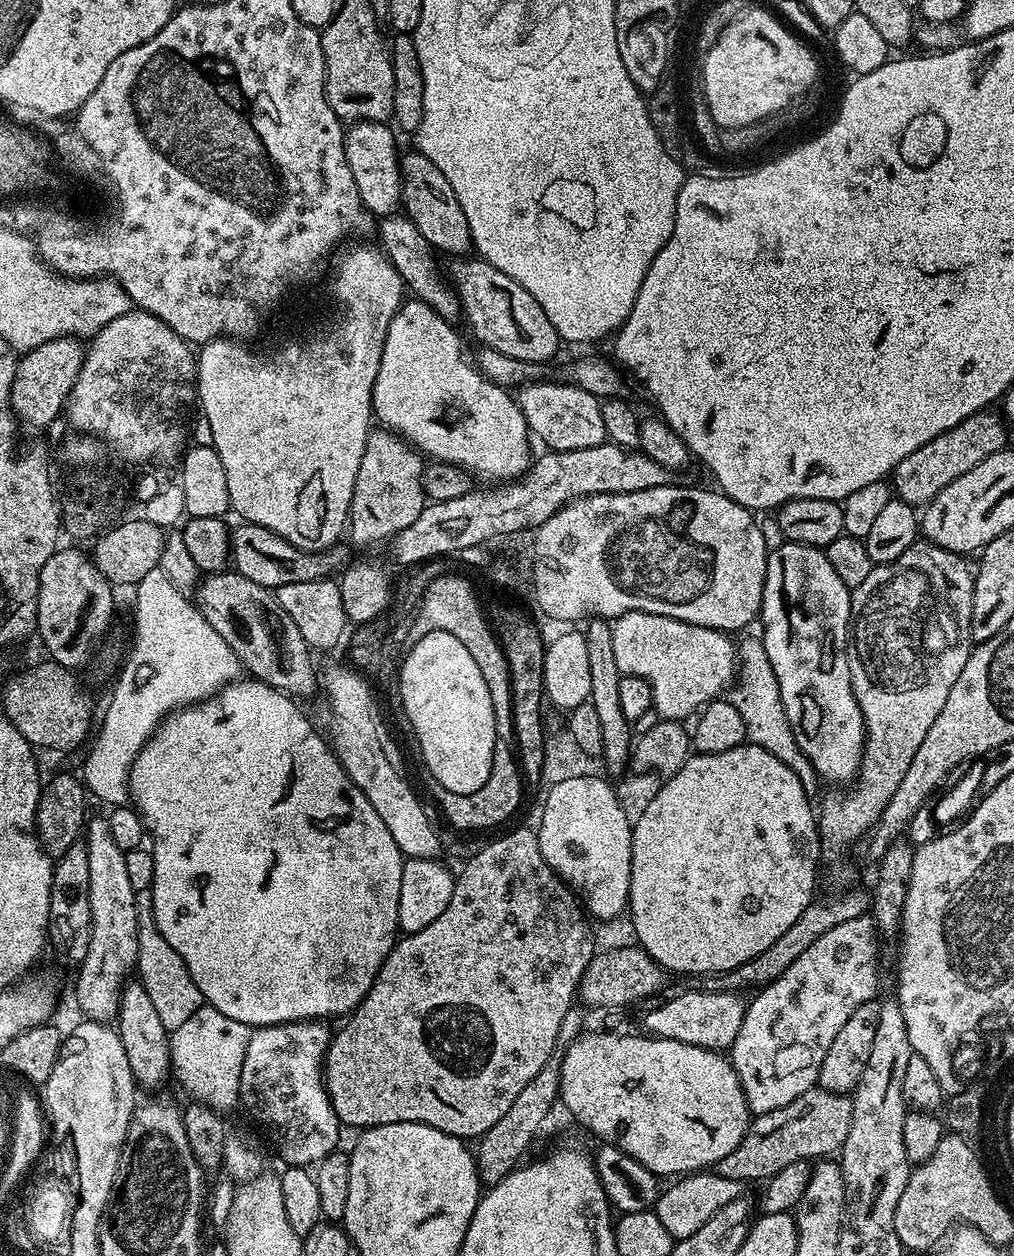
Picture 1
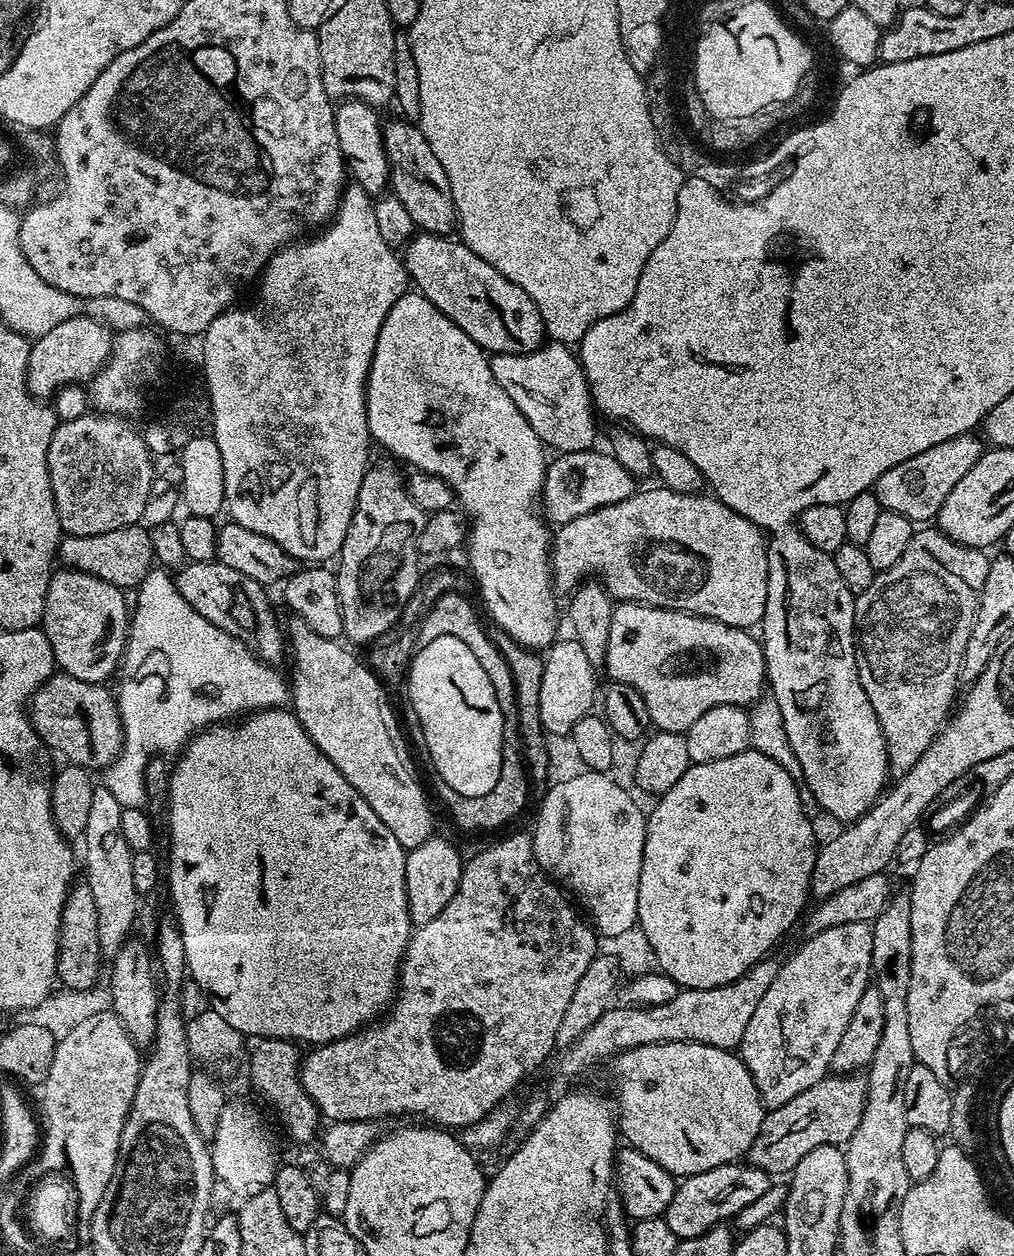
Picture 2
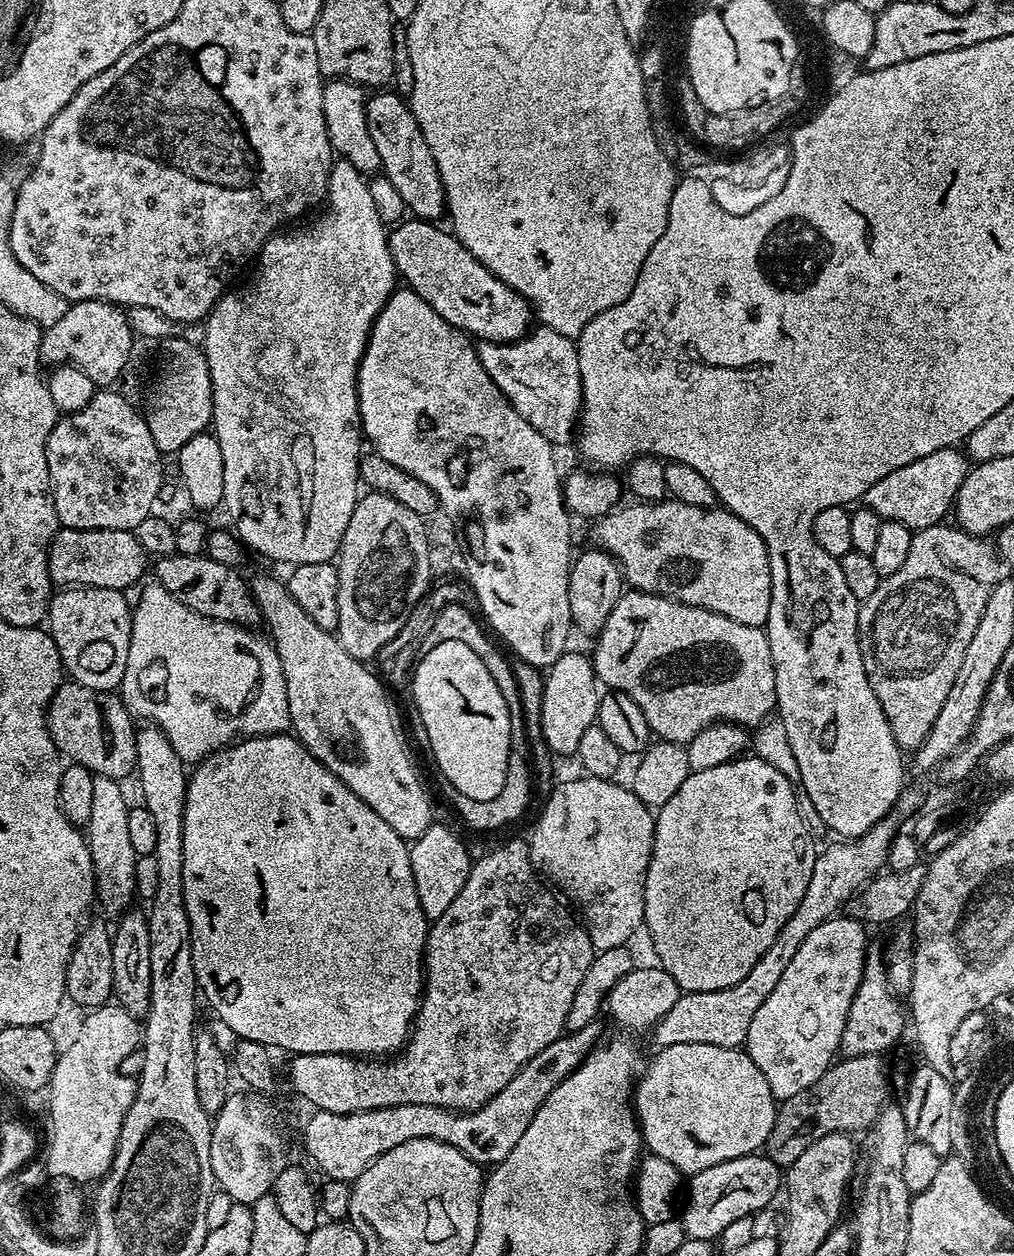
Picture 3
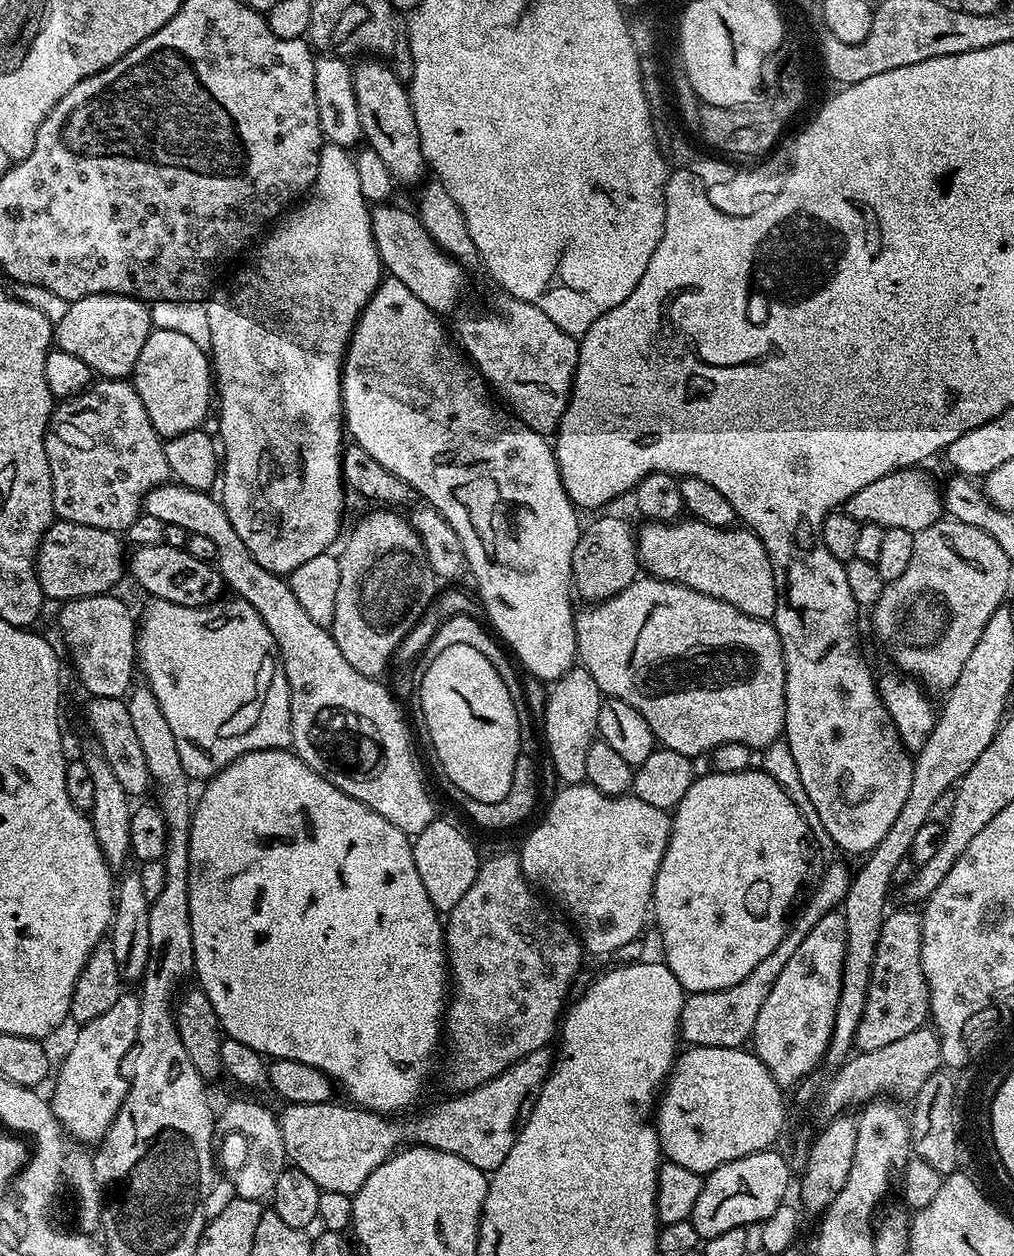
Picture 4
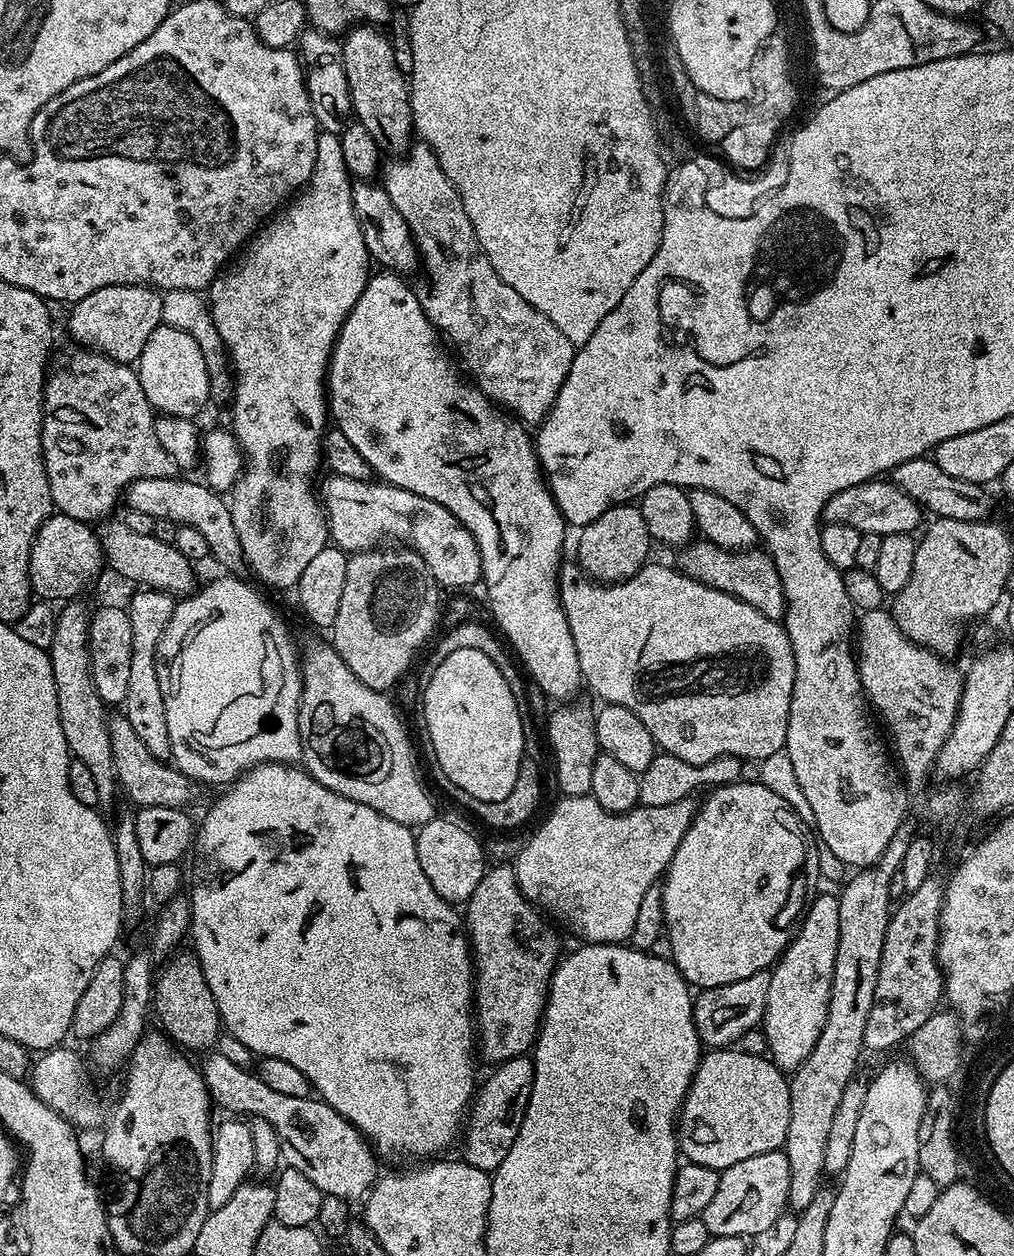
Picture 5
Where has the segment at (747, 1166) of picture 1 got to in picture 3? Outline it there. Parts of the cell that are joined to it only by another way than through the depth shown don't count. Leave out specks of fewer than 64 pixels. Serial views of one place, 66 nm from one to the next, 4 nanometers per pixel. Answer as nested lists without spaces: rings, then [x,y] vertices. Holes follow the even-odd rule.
[[[850,1056],[841,1059],[833,1063],[826,1074],[814,1082],[814,1086],[783,1101],[776,1110],[774,1130],[770,1130],[770,1138],[763,1146],[768,1159],[787,1166],[794,1163],[813,1140],[826,1138],[826,1134],[857,1134],[871,1128],[881,1108],[890,1100],[888,1076],[884,1073],[882,1061],[880,1056]]]

